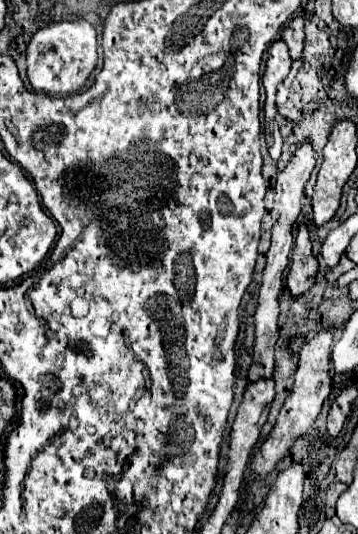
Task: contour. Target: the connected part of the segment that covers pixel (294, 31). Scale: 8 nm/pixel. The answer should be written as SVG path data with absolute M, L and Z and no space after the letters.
M303 18L291 20L291 24L281 32L281 40L289 46L291 60L299 60L303 56L305 46L305 32L303 32Z

